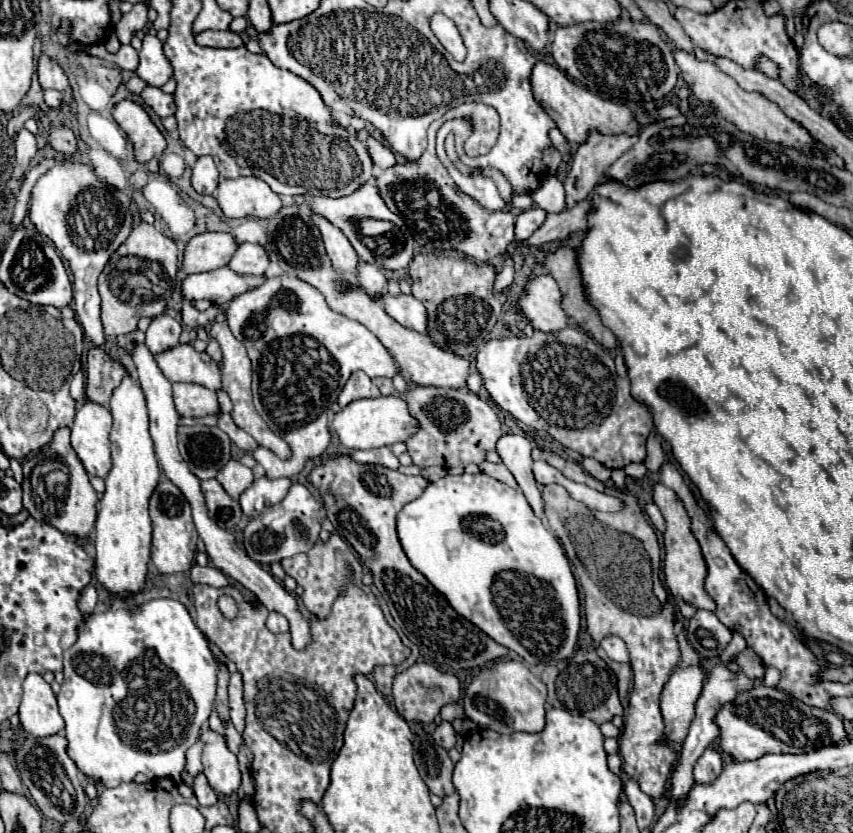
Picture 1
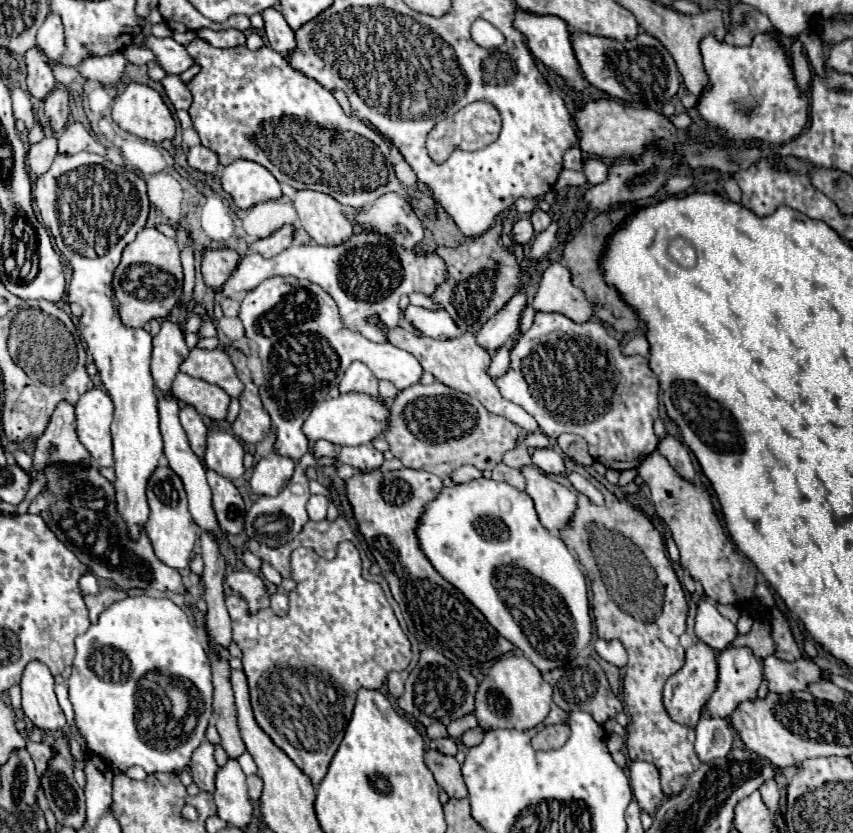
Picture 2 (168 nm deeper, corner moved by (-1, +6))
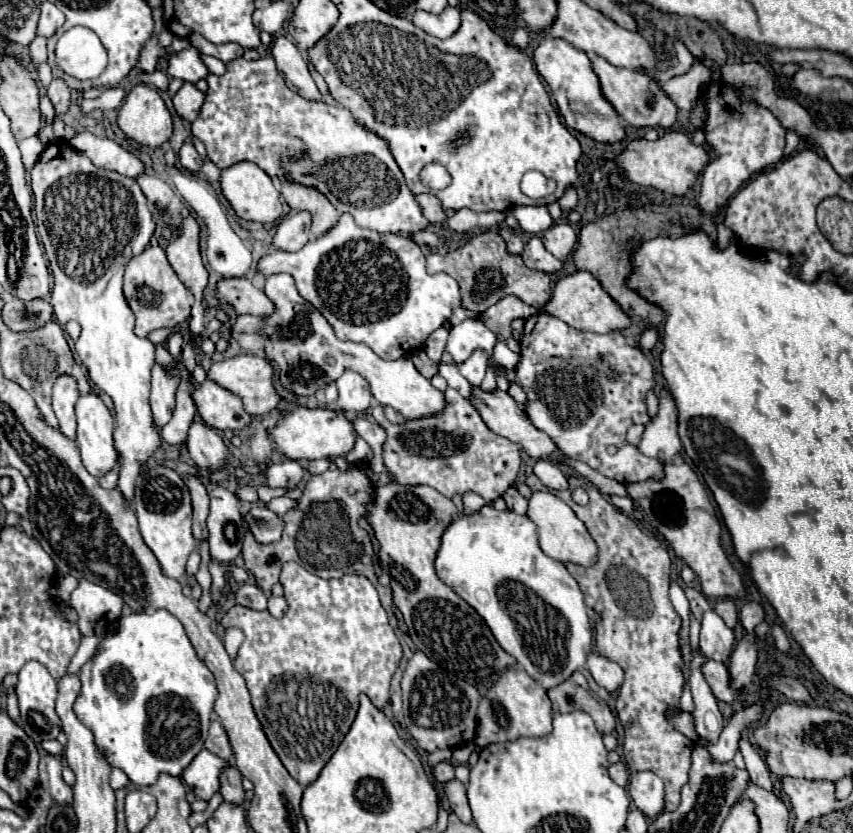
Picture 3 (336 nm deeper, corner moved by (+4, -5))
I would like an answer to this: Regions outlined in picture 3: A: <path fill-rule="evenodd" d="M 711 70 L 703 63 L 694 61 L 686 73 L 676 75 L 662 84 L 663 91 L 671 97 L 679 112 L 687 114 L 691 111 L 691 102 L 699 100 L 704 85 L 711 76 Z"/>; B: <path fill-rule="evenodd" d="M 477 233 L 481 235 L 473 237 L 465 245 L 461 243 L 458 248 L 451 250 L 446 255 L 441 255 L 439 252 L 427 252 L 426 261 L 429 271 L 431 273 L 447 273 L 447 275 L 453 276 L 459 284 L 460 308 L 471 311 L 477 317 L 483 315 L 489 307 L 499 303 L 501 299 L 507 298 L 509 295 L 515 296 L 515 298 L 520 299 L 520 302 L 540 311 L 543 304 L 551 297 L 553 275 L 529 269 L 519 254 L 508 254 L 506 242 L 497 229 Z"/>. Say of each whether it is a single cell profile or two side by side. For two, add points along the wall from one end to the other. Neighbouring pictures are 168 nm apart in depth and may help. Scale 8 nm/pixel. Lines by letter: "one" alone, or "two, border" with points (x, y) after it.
A: one
B: one

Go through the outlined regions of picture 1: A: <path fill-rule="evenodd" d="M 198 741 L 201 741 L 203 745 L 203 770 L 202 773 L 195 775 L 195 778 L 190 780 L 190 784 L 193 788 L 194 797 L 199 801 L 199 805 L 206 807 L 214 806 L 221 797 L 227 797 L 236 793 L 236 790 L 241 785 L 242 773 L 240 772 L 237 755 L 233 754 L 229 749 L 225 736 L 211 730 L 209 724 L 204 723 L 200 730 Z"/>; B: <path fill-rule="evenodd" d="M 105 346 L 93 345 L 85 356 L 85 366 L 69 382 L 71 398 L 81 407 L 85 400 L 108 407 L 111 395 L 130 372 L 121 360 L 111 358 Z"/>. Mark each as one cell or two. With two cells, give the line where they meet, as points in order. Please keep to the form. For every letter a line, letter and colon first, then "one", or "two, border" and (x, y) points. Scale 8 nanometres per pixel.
A: two, border (202, 772), (210, 786), (221, 796)
B: two, border (83, 367), (85, 383), (85, 399)

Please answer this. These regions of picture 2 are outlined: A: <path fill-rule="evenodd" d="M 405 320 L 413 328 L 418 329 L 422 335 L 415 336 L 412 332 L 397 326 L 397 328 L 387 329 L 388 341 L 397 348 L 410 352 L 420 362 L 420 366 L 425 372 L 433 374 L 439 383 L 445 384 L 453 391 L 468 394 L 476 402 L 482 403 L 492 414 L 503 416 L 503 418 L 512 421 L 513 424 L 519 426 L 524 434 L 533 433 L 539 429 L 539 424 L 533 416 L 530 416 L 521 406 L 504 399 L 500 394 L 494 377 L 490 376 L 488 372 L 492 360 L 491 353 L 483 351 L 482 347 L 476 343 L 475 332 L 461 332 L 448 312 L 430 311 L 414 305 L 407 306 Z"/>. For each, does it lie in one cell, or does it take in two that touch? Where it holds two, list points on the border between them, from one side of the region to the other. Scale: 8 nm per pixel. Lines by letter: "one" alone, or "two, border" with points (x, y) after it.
A: two, border (463, 333), (461, 336), (448, 339), (422, 335)

